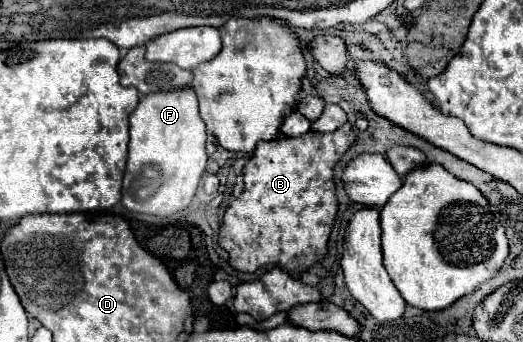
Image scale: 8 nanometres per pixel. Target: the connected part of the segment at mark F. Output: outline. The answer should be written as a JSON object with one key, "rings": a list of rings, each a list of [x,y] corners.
{"rings":[[[192,89],[162,91],[140,97],[138,107],[130,115],[130,145],[128,145],[128,163],[122,185],[122,205],[128,211],[148,213],[148,215],[174,215],[184,211],[200,185],[200,179],[206,171],[206,127],[198,113],[198,99]]]}

